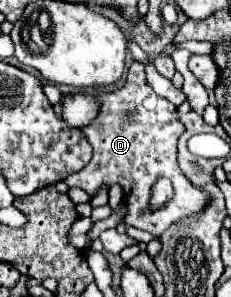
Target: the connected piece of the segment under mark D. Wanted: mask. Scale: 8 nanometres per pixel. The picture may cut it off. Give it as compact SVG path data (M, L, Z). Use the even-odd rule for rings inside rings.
M134 62L128 70L128 82L124 88L112 94L100 94L102 108L98 118L82 128L88 142L94 148L92 160L78 172L68 176L64 182L68 186L84 188L88 194L96 196L100 184L120 184L124 188L126 218L128 226L148 230L150 234L162 236L166 228L178 220L196 216L210 204L210 196L194 186L178 168L178 138L184 132L184 124L176 118L176 106L166 98L158 96L146 82L146 68L140 62ZM158 176L166 176L174 184L174 198L162 210L148 212L148 200L152 184Z

